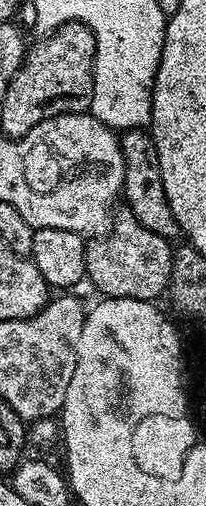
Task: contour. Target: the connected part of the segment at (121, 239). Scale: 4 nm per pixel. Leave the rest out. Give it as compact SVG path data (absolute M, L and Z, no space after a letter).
M133 216L119 217L111 226L108 234L94 236L86 243L86 278L96 289L99 295L107 298L135 298L145 302L154 302L158 297L167 293L172 276L175 247L171 239L156 236L156 232L148 232L144 224L140 224Z

